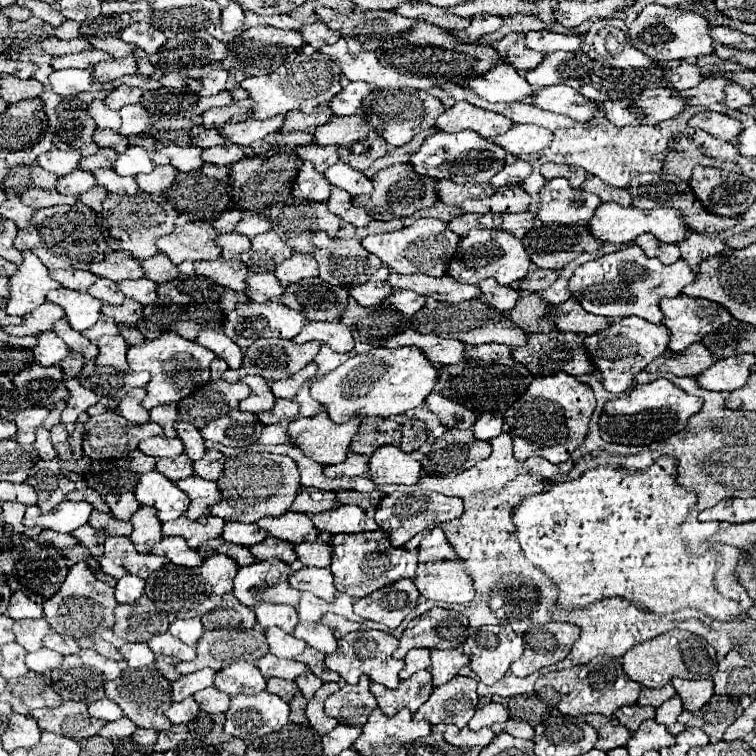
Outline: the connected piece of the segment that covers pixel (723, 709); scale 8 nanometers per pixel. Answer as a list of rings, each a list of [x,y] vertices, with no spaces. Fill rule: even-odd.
[[[714,694],[712,700],[702,710],[696,710],[696,712],[684,710],[680,714],[680,722],[684,722],[686,726],[696,726],[696,728],[704,730],[712,742],[718,742],[718,740],[722,740],[722,732],[740,714],[742,714],[740,698]]]

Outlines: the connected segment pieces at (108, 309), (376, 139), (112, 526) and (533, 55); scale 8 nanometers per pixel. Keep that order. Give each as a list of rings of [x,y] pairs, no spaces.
[[[126,298],[124,304],[120,304],[120,306],[106,304],[104,314],[114,318],[118,324],[128,324],[128,326],[134,326],[134,324],[138,324],[138,320],[144,318],[142,316],[142,304],[138,304],[132,298]]]
[[[370,136],[358,144],[340,150],[340,158],[360,172],[370,168],[384,154],[388,154],[388,144],[382,136]]]
[[[94,510],[90,520],[88,520],[88,524],[94,526],[96,530],[104,530],[108,536],[130,536],[130,532],[132,532],[132,524],[130,522],[118,520],[110,512]]]
[[[512,32],[508,36],[504,36],[496,50],[500,52],[500,56],[504,58],[504,62],[508,64],[514,64],[516,68],[522,68],[522,70],[534,70],[542,60],[544,60],[544,52],[536,52],[532,48],[528,48],[524,44],[524,36],[522,32]]]

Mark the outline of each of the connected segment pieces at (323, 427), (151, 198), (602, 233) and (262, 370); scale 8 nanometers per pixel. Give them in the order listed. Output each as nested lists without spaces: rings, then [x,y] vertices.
[[[322,410],[312,418],[296,418],[288,426],[288,434],[296,438],[296,444],[306,452],[308,458],[320,464],[338,464],[350,452],[350,442],[360,428],[362,418],[354,416],[346,424],[330,420],[328,412]]]
[[[138,192],[136,196],[112,194],[112,196],[108,196],[108,200],[104,200],[102,218],[104,218],[104,226],[110,230],[110,234],[114,238],[118,238],[122,242],[124,250],[128,250],[138,260],[146,260],[160,252],[156,246],[156,240],[160,236],[174,232],[178,212],[174,206],[170,206],[166,196],[148,194],[148,192]]]
[[[606,202],[606,204],[600,204],[600,208],[596,210],[596,216],[588,222],[590,230],[594,236],[598,236],[600,240],[604,242],[612,242],[612,244],[624,244],[624,242],[630,242],[634,240],[636,236],[644,234],[644,232],[652,232],[658,236],[658,240],[664,240],[664,242],[680,242],[680,240],[686,240],[692,230],[688,228],[688,224],[684,222],[684,216],[680,214],[680,210],[674,210],[674,208],[654,208],[654,210],[638,210],[638,208],[624,208],[616,202]]]
[[[260,338],[256,340],[256,344],[252,344],[250,348],[244,350],[244,364],[238,370],[226,370],[224,372],[224,380],[228,382],[238,382],[242,376],[248,374],[260,374],[266,380],[282,380],[282,378],[290,378],[294,372],[302,370],[306,364],[310,364],[316,354],[320,352],[320,342],[306,342],[306,344],[296,344],[294,338]]]

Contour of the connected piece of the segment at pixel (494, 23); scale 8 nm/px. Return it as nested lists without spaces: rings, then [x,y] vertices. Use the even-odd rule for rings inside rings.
[[[480,14],[472,18],[470,28],[454,32],[454,36],[462,42],[478,42],[482,36],[496,32],[500,26],[504,24],[504,18],[500,16],[492,16],[492,14]]]

